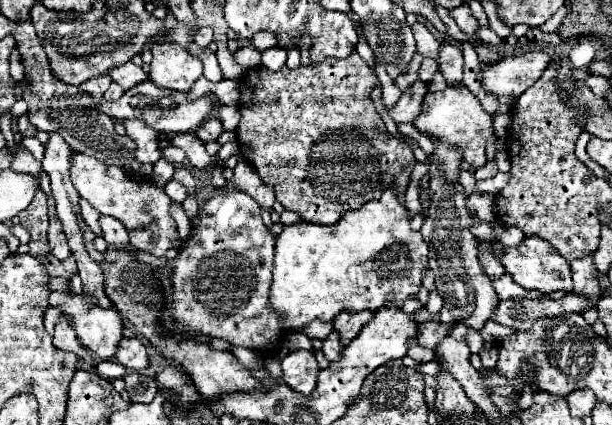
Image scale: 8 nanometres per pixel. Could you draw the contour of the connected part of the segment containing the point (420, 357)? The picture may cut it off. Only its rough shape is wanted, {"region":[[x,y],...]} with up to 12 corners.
{"region":[[410,343],[408,355],[418,363],[434,359],[434,351]]}

